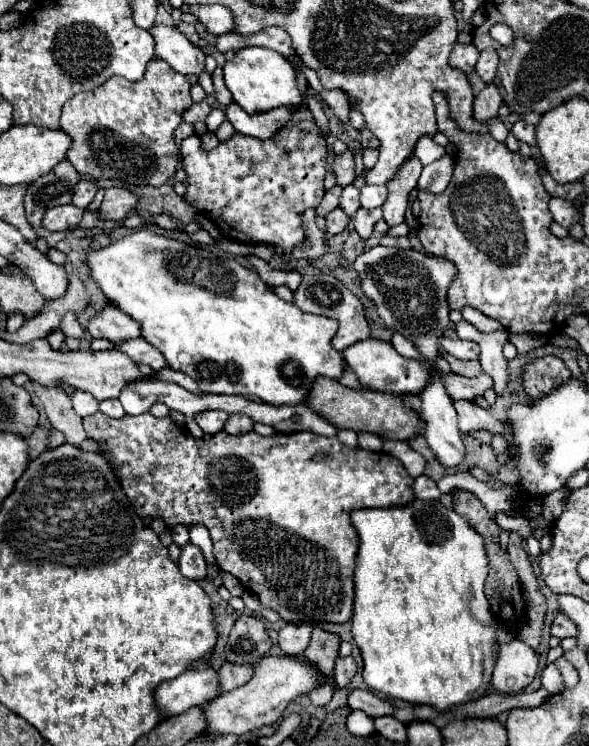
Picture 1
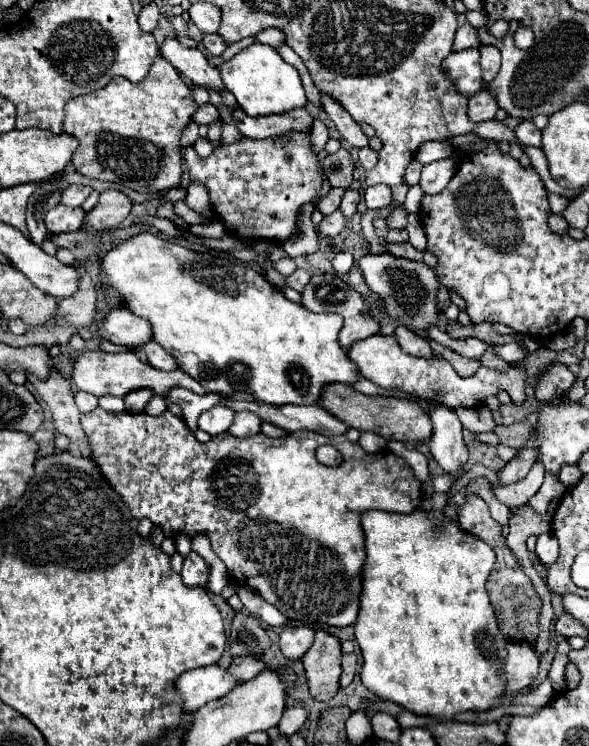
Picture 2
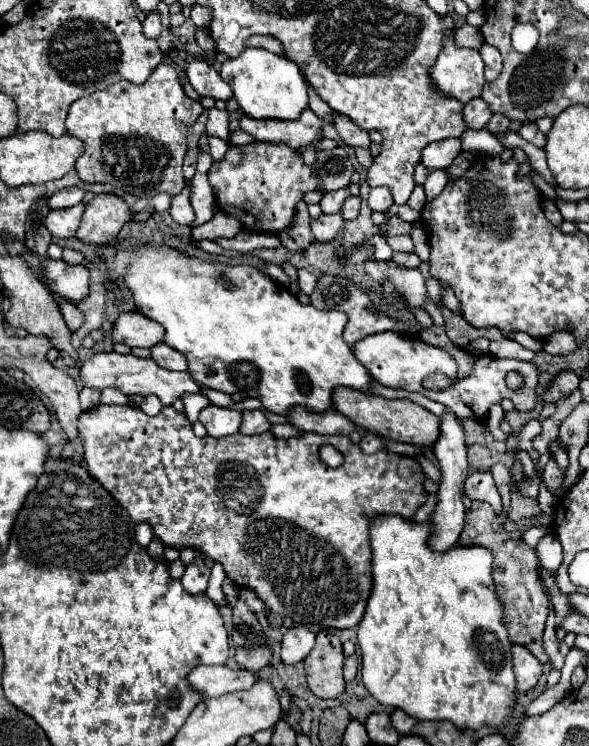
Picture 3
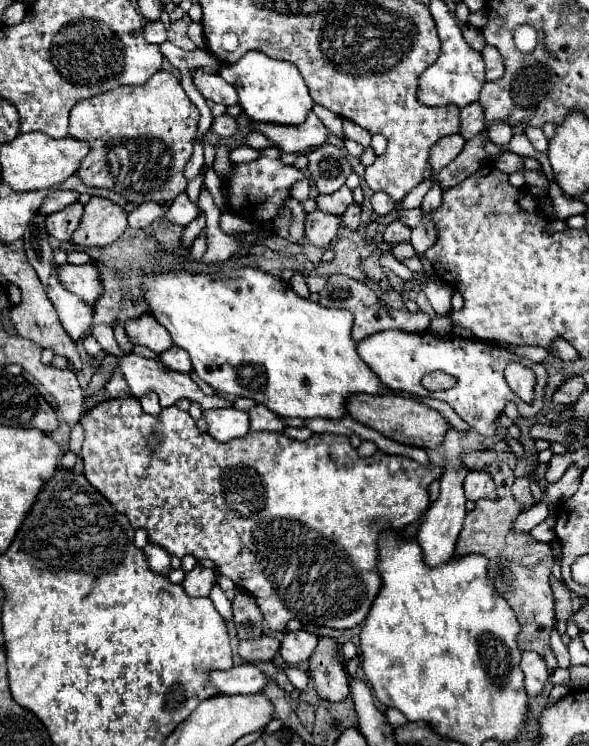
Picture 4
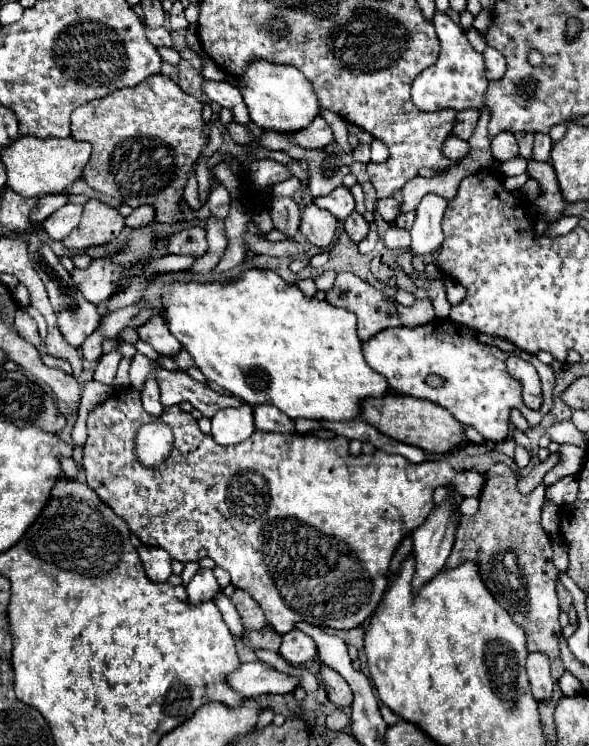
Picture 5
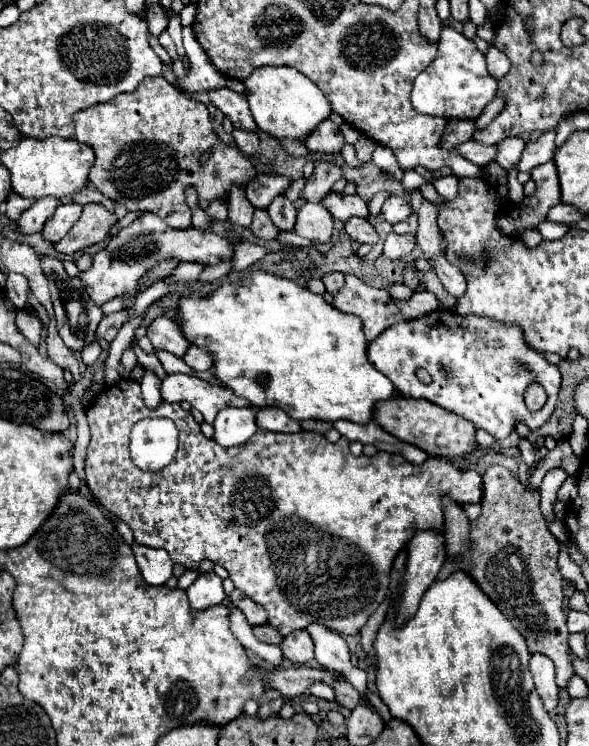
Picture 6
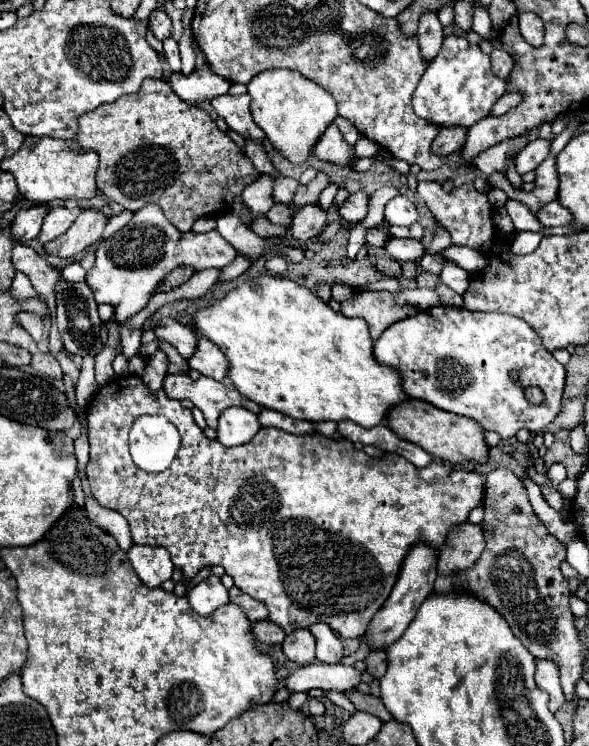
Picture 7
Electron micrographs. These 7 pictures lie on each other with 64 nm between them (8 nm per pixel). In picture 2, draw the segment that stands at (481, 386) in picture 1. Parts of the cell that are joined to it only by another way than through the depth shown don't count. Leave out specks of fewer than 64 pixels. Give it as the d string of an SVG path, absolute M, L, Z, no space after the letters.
M374 334L370 338L354 342L348 350L348 358L358 366L360 374L366 380L378 384L380 388L408 392L416 398L426 398L426 400L430 400L432 396L438 394L440 400L444 400L452 408L482 406L490 394L498 392L498 388L504 388L510 394L514 404L524 402L524 378L526 376L516 366L510 366L510 370L506 374L498 374L496 370L480 366L480 370L472 378L462 378L454 372L454 368L444 358L434 356L432 360L426 360L426 358L410 356L400 350L394 336L380 336L380 334Z

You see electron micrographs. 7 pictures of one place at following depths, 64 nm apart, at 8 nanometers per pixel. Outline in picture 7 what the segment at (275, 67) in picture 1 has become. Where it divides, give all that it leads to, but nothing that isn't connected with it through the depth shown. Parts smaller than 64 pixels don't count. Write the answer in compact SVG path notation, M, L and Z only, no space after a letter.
M264 70L256 74L248 84L248 94L252 96L250 110L254 122L264 130L266 138L294 164L308 160L312 146L338 114L332 96L294 70Z

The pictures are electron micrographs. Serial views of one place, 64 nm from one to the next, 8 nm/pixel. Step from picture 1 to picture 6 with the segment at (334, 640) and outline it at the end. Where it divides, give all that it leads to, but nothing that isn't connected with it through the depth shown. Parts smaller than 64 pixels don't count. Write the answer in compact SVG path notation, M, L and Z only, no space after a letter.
M338 678L336 684L334 684L334 692L336 692L336 702L344 708L354 708L358 702L360 702L360 694L354 692L354 688L344 680L344 678Z

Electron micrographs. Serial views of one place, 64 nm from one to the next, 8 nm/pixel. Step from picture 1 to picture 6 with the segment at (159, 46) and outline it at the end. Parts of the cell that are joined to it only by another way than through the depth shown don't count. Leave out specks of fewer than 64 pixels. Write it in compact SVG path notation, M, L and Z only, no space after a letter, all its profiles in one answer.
M216 88L212 92L208 92L210 102L220 108L226 116L230 116L234 128L240 130L256 130L256 124L252 120L250 108L248 108L248 100L244 94L236 94L230 88Z

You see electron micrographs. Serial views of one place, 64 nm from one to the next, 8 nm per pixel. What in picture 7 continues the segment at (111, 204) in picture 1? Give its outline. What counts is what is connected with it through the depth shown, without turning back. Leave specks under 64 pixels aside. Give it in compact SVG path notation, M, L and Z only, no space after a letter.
M86 208L80 212L76 222L64 232L64 236L44 244L44 250L60 258L74 258L78 252L82 252L84 248L92 246L102 238L106 224L108 216L104 216L100 210Z

